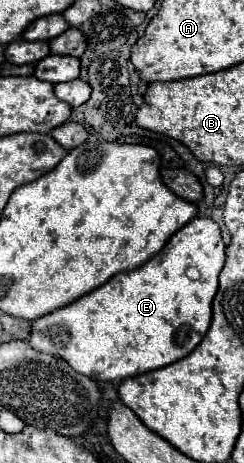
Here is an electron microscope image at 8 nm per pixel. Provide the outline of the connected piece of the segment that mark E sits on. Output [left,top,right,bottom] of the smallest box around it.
[27,217,225,381]

